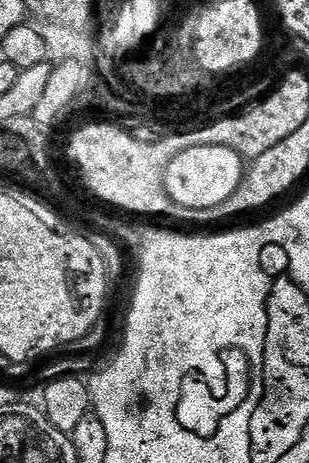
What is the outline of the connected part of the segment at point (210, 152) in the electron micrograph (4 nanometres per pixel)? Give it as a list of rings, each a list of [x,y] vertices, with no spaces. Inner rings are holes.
[[[199,144],[193,148],[182,150],[170,162],[164,175],[164,185],[174,198],[177,209],[210,210],[214,206],[222,206],[238,190],[238,186],[246,175],[246,160],[230,146],[217,144]]]

